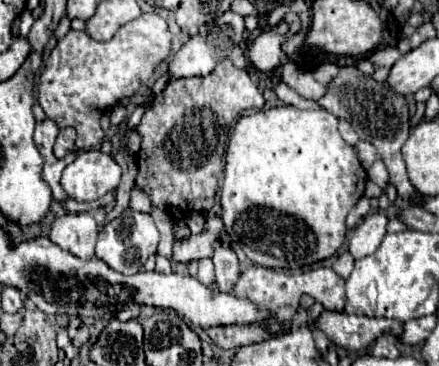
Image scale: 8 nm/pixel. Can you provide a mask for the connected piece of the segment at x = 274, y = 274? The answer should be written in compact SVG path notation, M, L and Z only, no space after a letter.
M252 265L248 271L244 271L236 283L236 287L230 291L230 295L240 295L242 299L252 299L252 303L260 303L260 307L268 307L280 323L288 323L292 319L292 311L300 307L300 297L310 295L316 301L320 301L328 311L342 311L344 309L344 279L340 279L334 269L330 267L316 267L310 271L304 271L300 275L290 275L290 273L280 273L270 267L260 267Z

